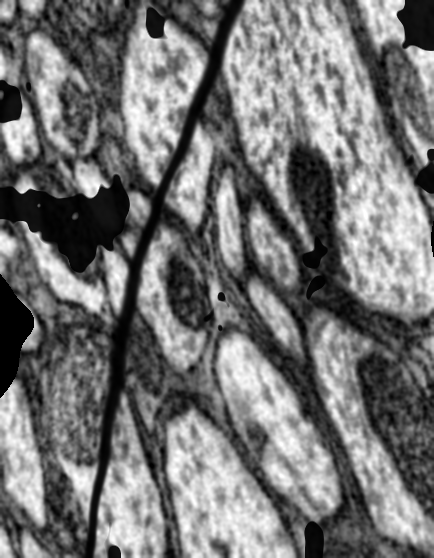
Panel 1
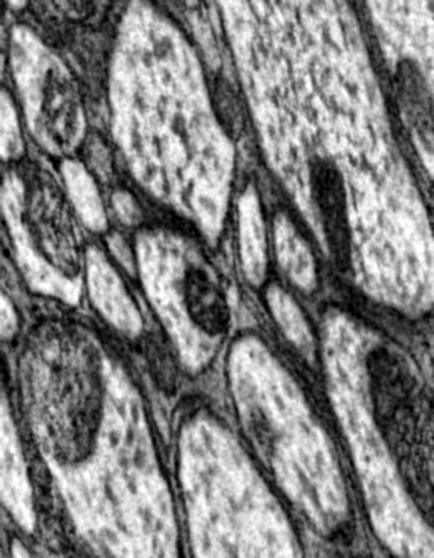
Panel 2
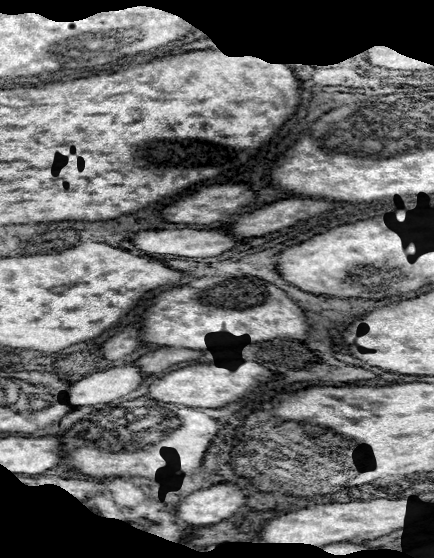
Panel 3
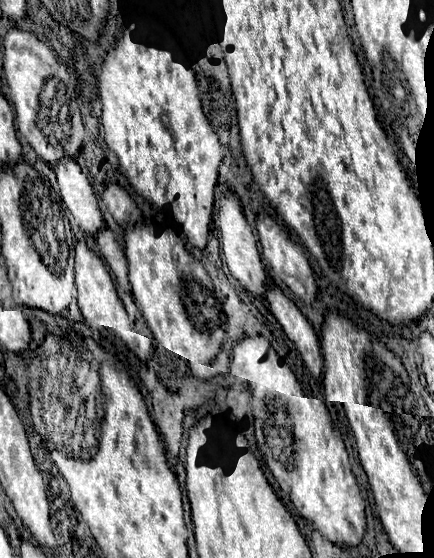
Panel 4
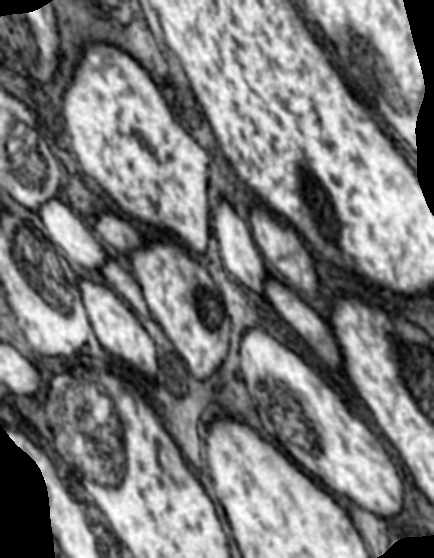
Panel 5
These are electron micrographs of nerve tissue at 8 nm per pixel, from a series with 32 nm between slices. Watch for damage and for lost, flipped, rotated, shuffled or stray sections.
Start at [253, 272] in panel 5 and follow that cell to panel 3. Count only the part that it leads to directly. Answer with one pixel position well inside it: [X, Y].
[193, 244]

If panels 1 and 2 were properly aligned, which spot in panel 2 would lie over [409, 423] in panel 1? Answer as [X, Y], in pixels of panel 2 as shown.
[414, 424]

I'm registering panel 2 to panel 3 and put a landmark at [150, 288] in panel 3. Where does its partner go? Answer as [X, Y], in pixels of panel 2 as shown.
[193, 227]

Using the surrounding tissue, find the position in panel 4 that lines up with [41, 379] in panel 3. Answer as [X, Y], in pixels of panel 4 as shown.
[74, 126]

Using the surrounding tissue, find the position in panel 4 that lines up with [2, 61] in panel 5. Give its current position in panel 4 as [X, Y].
[51, 13]

